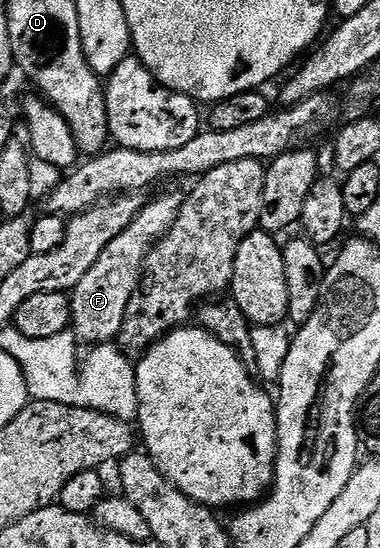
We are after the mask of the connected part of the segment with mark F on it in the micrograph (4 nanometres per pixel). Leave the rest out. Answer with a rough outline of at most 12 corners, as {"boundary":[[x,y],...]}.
{"boundary":[[181,194],[149,200],[70,291],[75,336],[119,338]]}

